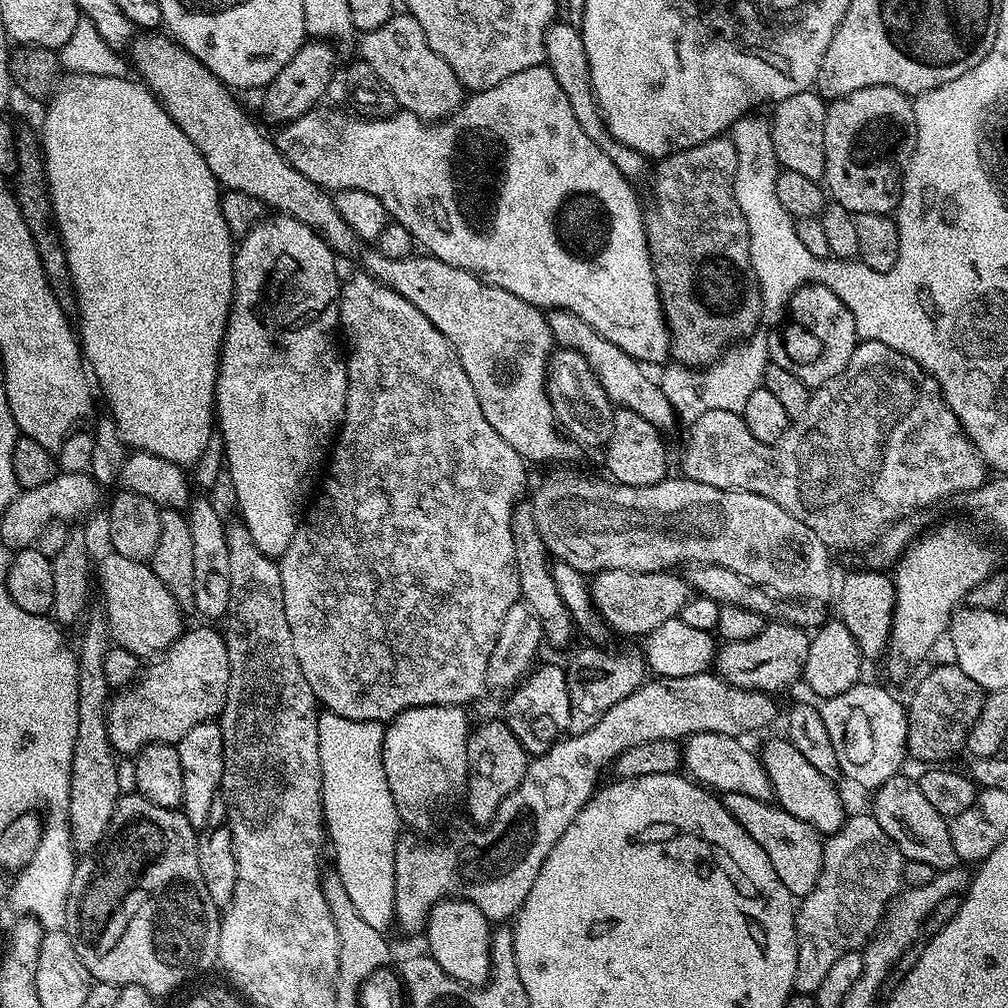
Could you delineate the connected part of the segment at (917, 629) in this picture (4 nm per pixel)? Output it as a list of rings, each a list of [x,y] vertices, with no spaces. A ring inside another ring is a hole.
[[[948,520],[940,524],[936,532],[929,536],[921,535],[912,541],[904,550],[903,556],[896,561],[894,568],[894,581],[896,588],[896,608],[893,610],[891,631],[887,633],[888,639],[888,676],[892,680],[904,680],[932,652],[932,647],[947,633],[952,622],[952,613],[957,607],[963,605],[968,592],[974,590],[983,580],[993,574],[997,567],[996,556],[988,544],[980,541],[976,532],[968,532],[964,524],[956,520]]]

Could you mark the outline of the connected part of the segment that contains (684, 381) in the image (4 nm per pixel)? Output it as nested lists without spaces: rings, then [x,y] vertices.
[[[753,334],[725,348],[719,358],[703,370],[697,371],[687,366],[661,367],[658,383],[662,394],[666,394],[668,407],[672,409],[677,421],[691,422],[702,418],[702,414],[710,410],[743,413],[750,394],[754,394],[754,390],[763,385],[764,372],[769,363],[767,339],[763,335]]]

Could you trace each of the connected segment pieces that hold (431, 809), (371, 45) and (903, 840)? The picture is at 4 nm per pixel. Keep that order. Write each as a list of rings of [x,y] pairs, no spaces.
[[[435,704],[434,706],[418,706],[398,714],[387,721],[384,729],[384,749],[382,750],[382,766],[386,770],[386,782],[390,786],[390,794],[394,798],[394,806],[398,810],[401,821],[408,824],[413,833],[428,834],[444,820],[448,808],[456,804],[456,799],[465,795],[468,787],[468,738],[470,723],[463,707],[455,704]]]
[[[394,14],[378,30],[363,33],[360,39],[359,59],[374,69],[374,74],[386,82],[390,94],[394,94],[397,105],[405,112],[413,112],[420,120],[435,122],[452,115],[466,99],[466,89],[446,66],[446,58],[430,50],[422,26],[407,14]]]
[[[905,774],[886,778],[880,788],[875,789],[870,815],[886,830],[889,838],[896,843],[905,860],[926,862],[937,870],[957,867],[954,842],[950,842],[949,821],[922,795],[919,783]]]

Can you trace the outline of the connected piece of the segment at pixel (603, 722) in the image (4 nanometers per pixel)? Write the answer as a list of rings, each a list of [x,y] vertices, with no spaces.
[[[706,671],[702,674],[690,674],[686,678],[656,676],[655,678],[645,679],[640,687],[632,691],[626,698],[622,698],[622,702],[614,702],[614,706],[610,706],[610,710],[606,710],[606,714],[602,714],[602,718],[598,718],[598,722],[593,728],[586,730],[577,736],[561,738],[557,740],[552,747],[539,753],[539,755],[529,763],[526,778],[522,778],[520,785],[506,798],[502,798],[502,802],[498,806],[494,818],[489,821],[488,824],[472,830],[476,832],[456,832],[449,840],[444,840],[441,844],[427,844],[427,842],[424,841],[427,839],[421,838],[416,834],[401,835],[400,841],[396,844],[396,853],[394,854],[395,923],[397,925],[401,924],[408,932],[423,933],[425,929],[427,929],[428,916],[432,912],[432,907],[435,906],[435,904],[442,903],[444,900],[465,900],[466,902],[470,902],[474,906],[478,906],[478,910],[482,910],[482,914],[489,922],[511,921],[516,913],[519,912],[520,907],[526,902],[526,894],[530,894],[530,886],[534,886],[534,878],[538,878],[538,870],[542,870],[542,862],[546,862],[546,854],[550,854],[550,850],[554,850],[554,842],[558,842],[558,838],[562,838],[566,826],[570,826],[574,822],[574,818],[582,810],[582,806],[586,806],[586,802],[592,797],[593,792],[597,791],[598,785],[601,783],[600,775],[602,775],[607,768],[609,771],[609,769],[615,765],[616,759],[618,759],[626,750],[630,750],[630,746],[642,746],[642,742],[654,742],[655,740],[675,740],[680,742],[699,732],[717,732],[718,734],[744,738],[747,737],[747,732],[756,732],[759,728],[766,727],[767,724],[775,718],[776,704],[772,700],[775,699],[767,692],[753,692],[751,688],[739,688],[733,684],[728,684],[721,676],[717,676],[711,671]]]

